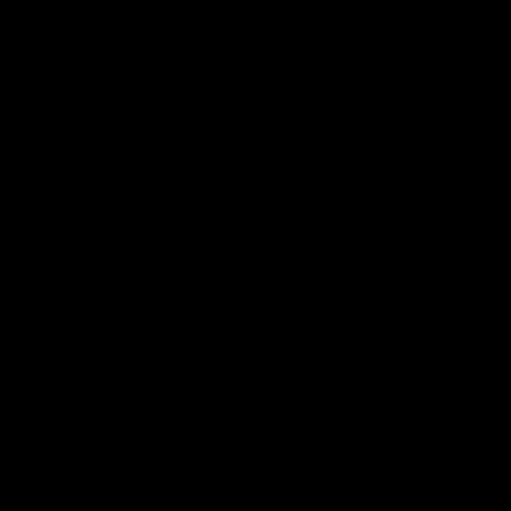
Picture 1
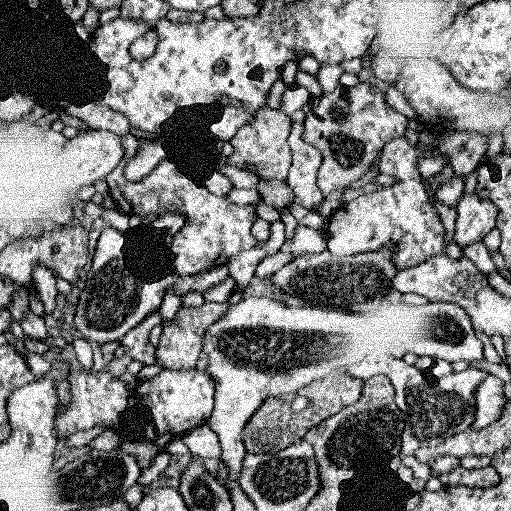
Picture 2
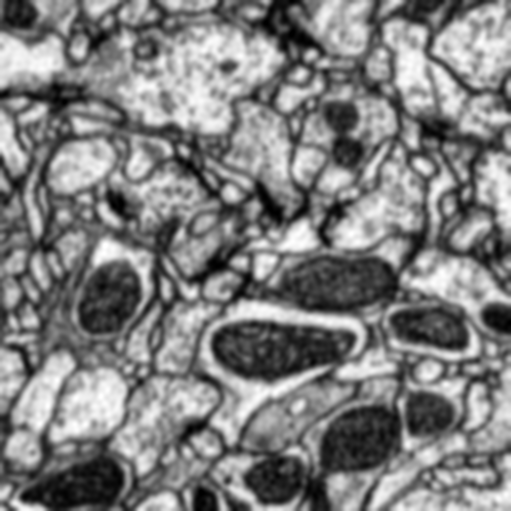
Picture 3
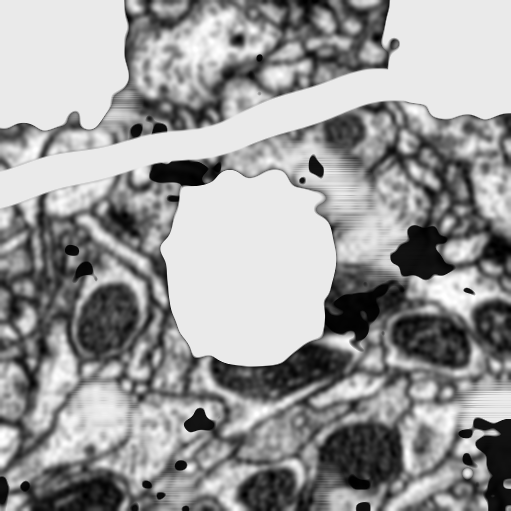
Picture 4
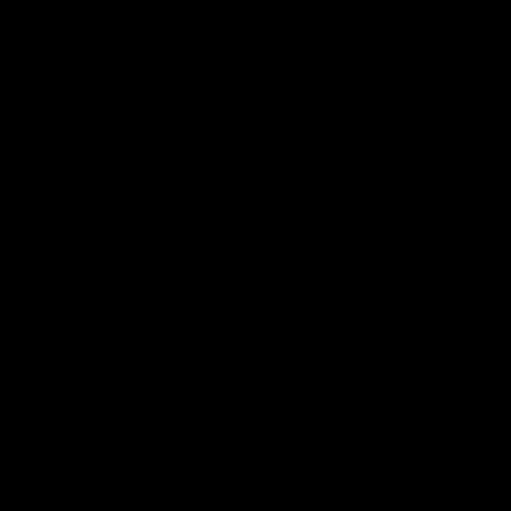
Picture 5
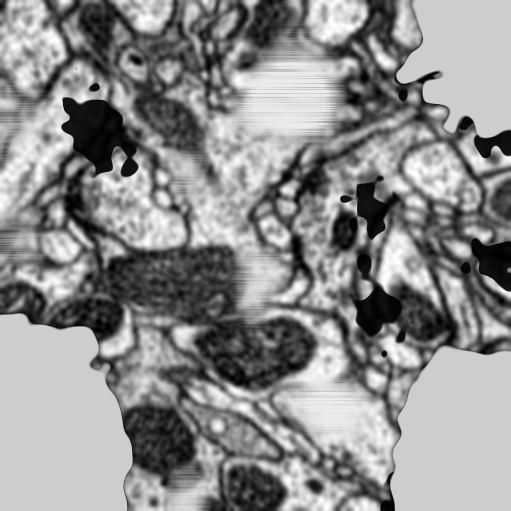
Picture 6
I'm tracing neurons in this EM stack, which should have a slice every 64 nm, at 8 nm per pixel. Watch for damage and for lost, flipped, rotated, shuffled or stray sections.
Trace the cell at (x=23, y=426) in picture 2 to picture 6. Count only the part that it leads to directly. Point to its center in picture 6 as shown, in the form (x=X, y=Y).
(x=458, y=305)

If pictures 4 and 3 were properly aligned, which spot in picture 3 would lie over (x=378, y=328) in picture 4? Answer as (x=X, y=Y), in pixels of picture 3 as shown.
(x=376, y=313)

